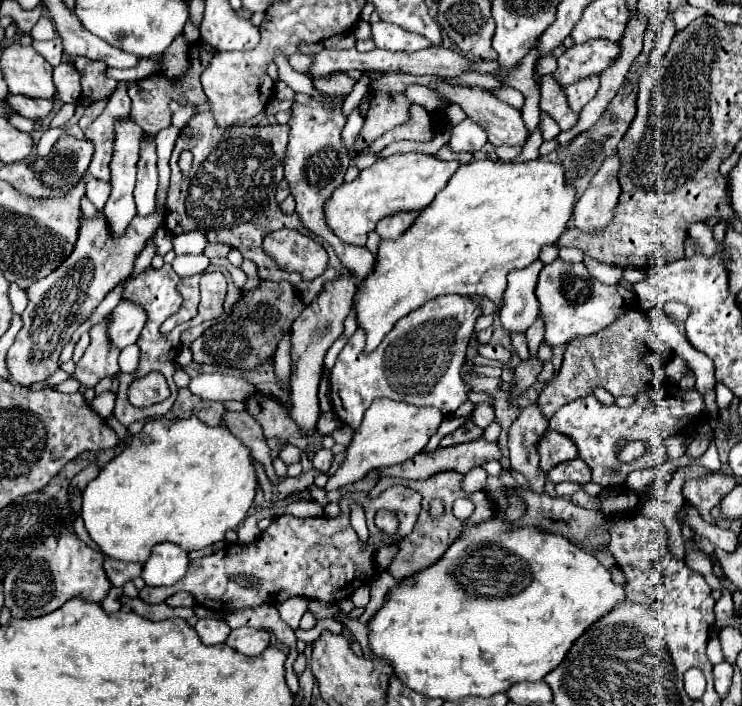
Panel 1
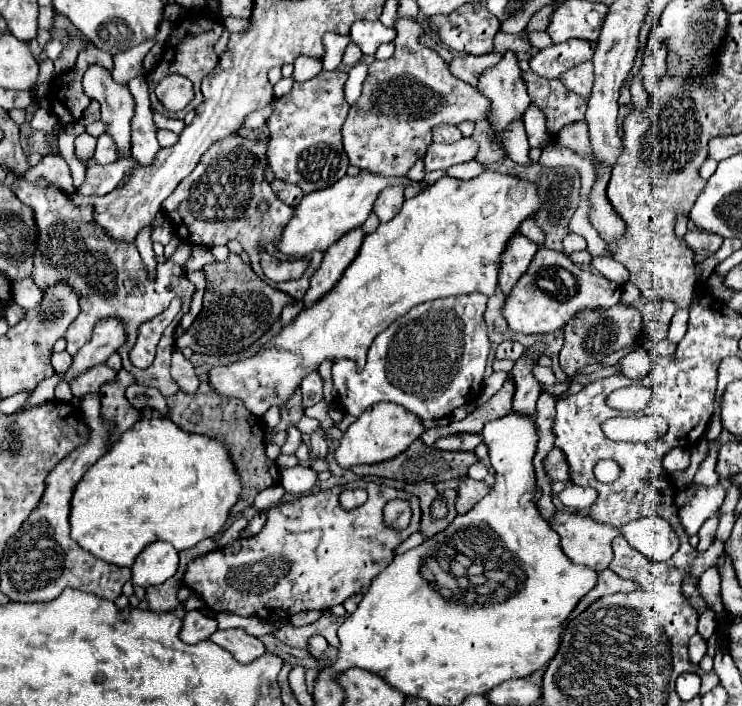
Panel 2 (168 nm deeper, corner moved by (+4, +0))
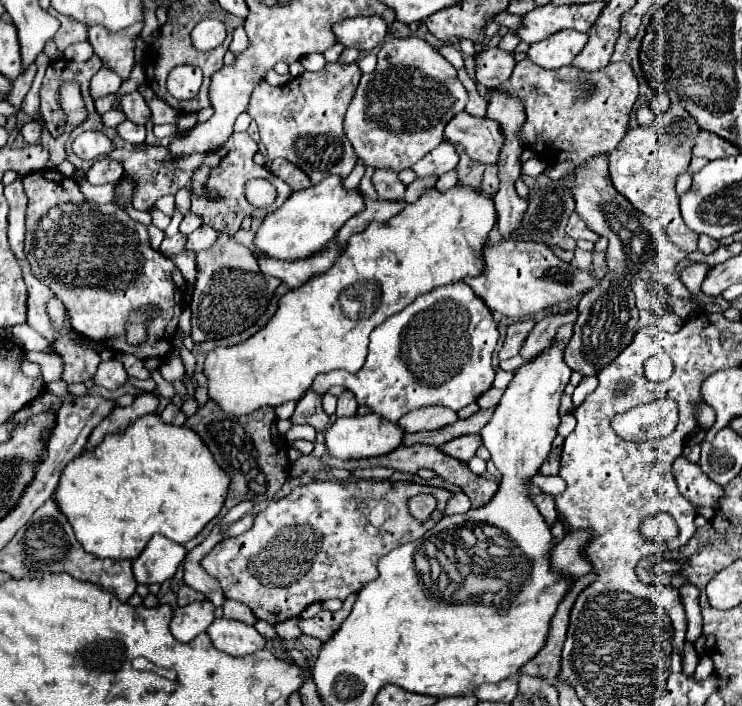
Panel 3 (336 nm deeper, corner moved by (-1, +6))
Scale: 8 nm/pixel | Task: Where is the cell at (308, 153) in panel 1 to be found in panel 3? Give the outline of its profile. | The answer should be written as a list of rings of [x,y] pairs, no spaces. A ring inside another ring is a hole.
[[[327,63],[323,71],[309,73],[291,79],[283,87],[273,87],[263,81],[255,87],[247,113],[257,121],[261,143],[267,147],[269,159],[287,159],[307,173],[311,183],[319,183],[325,177],[347,177],[357,155],[343,135],[343,117],[353,99],[361,71],[357,63]]]

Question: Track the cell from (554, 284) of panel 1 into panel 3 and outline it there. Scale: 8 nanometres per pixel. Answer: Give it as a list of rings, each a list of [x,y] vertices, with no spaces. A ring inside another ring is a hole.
[[[501,241],[497,247],[485,247],[485,271],[479,277],[467,277],[465,283],[473,287],[491,311],[499,311],[511,319],[523,319],[541,311],[559,307],[565,301],[581,297],[599,285],[587,269],[579,269],[567,261],[555,257],[555,253],[543,243],[525,241]]]

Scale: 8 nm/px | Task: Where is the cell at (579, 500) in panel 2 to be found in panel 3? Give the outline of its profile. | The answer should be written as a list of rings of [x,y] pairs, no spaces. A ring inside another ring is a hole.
[[[537,473],[537,475],[533,477],[533,483],[535,483],[541,491],[551,493],[551,495],[563,493],[563,489],[565,489],[565,479],[563,479],[561,475],[555,475],[555,477],[545,477],[545,475]]]

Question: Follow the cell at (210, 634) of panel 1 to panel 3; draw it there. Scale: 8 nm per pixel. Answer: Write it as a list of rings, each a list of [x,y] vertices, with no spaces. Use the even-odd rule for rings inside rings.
[[[199,601],[189,603],[185,607],[177,607],[173,621],[171,621],[171,633],[183,641],[193,641],[199,633],[205,633],[207,627],[215,619],[215,607],[211,601]]]

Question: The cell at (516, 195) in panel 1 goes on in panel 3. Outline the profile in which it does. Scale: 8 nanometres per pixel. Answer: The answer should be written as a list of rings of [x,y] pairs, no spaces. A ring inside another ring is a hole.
[[[455,185],[445,193],[437,193],[437,187],[427,189],[415,203],[407,203],[397,217],[391,217],[385,223],[373,223],[365,231],[353,235],[347,243],[347,249],[339,255],[335,265],[325,275],[313,277],[303,287],[283,295],[277,313],[265,325],[265,329],[239,345],[213,349],[207,355],[203,369],[209,379],[209,397],[215,399],[225,413],[247,415],[263,405],[275,407],[285,401],[299,401],[319,373],[329,373],[333,369],[357,373],[367,357],[369,333],[387,317],[399,313],[423,293],[429,293],[443,285],[459,283],[465,277],[477,277],[485,269],[483,247],[487,245],[489,231],[493,229],[495,221],[497,211],[493,199],[469,185]],[[357,281],[377,281],[381,297],[373,315],[351,319],[343,313],[339,295],[343,289]]]

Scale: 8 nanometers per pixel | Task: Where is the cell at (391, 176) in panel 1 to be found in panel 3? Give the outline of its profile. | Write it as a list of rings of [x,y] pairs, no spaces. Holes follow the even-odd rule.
[[[327,177],[309,189],[295,191],[275,213],[267,215],[257,229],[255,247],[265,255],[283,261],[313,257],[315,253],[323,251],[345,221],[349,221],[361,209],[365,209],[365,201],[359,189],[345,189],[343,177]]]

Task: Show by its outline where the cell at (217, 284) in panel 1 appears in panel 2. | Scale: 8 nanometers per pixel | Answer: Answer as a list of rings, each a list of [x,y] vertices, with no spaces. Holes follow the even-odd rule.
[[[16,179],[12,183],[12,191],[24,205],[28,205],[34,211],[34,221],[38,229],[38,239],[36,239],[36,249],[34,249],[34,271],[30,275],[32,281],[42,291],[46,291],[48,287],[54,287],[56,283],[66,283],[68,287],[72,287],[72,291],[80,299],[80,315],[70,323],[64,335],[66,351],[74,355],[82,345],[86,345],[92,339],[92,329],[98,321],[108,319],[108,317],[118,317],[126,329],[126,343],[118,349],[124,369],[136,377],[136,383],[158,387],[164,397],[176,395],[180,387],[170,377],[170,355],[174,351],[172,333],[180,321],[180,315],[162,333],[156,359],[148,369],[134,367],[128,359],[128,351],[132,349],[136,341],[138,325],[162,313],[172,303],[174,297],[182,295],[182,311],[188,309],[194,285],[186,279],[184,267],[172,261],[158,263],[156,277],[150,279],[148,269],[144,267],[142,257],[136,249],[136,243],[126,243],[126,241],[118,243],[116,239],[112,239],[94,221],[92,217],[94,209],[90,205],[74,205],[72,199],[64,191],[52,189],[52,187],[42,189],[22,179]]]

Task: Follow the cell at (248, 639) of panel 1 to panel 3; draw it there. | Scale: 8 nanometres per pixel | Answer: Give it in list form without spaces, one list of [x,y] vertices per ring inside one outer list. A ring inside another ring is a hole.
[[[215,619],[207,629],[213,645],[227,655],[245,657],[255,651],[265,649],[267,639],[257,633],[253,625],[231,619]]]

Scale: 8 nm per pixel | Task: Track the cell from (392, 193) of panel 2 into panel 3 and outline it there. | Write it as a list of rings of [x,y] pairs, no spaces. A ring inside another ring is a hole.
[[[377,169],[373,175],[373,185],[379,193],[381,199],[387,201],[403,201],[407,185],[403,185],[397,177],[397,173],[393,171],[385,171],[385,169]]]

